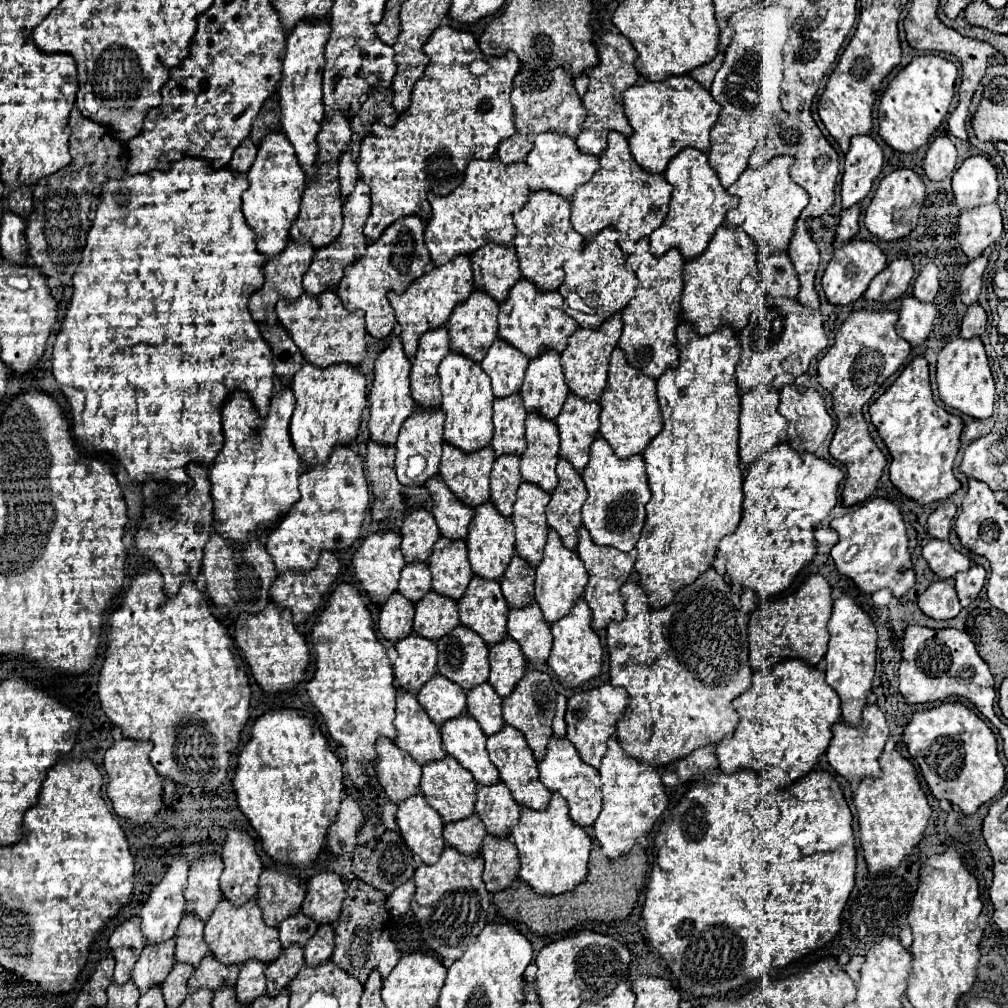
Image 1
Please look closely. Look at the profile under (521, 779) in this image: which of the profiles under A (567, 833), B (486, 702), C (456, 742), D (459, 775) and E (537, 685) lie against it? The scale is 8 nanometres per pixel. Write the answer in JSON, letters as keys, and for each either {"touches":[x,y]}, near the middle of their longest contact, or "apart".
{"A":{"touches":[539,809]},"B":{"touches":[496,731]},"C":{"touches":[495,767]},"D":"apart","E":{"touches":[523,737]}}

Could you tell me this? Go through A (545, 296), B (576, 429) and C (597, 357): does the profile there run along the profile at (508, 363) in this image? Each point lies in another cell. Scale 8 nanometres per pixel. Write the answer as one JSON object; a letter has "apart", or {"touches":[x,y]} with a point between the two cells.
{"A":{"touches":[514,346]},"B":"apart","C":"apart"}

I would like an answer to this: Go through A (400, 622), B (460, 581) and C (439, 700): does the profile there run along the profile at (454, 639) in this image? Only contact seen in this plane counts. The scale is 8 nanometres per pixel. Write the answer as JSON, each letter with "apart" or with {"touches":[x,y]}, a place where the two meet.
{"A":"apart","B":"apart","C":{"touches":[451,680]}}

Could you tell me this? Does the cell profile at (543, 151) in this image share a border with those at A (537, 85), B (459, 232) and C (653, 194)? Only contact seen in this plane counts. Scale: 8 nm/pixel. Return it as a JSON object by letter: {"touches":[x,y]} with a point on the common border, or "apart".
{"A":{"touches":[546,131]},"B":{"touches":[529,177]},"C":{"touches":[587,180]}}

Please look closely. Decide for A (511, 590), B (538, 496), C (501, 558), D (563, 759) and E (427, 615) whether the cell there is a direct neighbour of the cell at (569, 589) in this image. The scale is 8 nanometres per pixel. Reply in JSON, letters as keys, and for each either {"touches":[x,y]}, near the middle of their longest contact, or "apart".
{"A":{"touches":[534,583]},"B":{"touches":[544,547]},"C":"apart","D":"apart","E":"apart"}

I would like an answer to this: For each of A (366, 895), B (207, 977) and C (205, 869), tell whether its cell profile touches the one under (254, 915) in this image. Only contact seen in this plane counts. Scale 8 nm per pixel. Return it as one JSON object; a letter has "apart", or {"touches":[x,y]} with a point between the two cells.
{"A":"apart","B":{"touches":[223,962]},"C":{"touches":[213,909]}}

